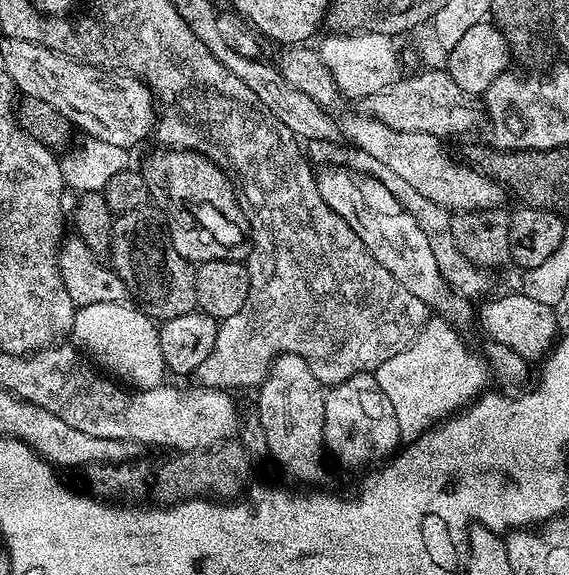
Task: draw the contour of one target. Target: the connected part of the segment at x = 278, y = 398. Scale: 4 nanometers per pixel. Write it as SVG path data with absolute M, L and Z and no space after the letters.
M283 352L269 365L264 382L256 389L255 417L262 423L267 436L271 460L278 464L301 486L313 486L321 476L323 456L323 422L325 421L325 392L315 374L297 354Z

